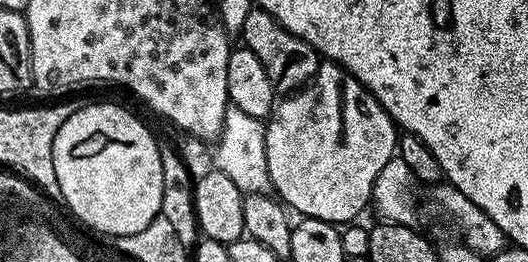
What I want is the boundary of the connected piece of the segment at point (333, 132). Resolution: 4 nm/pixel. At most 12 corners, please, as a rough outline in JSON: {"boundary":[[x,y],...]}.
{"boundary":[[335,63],[276,104],[272,190],[349,225],[399,128]]}

